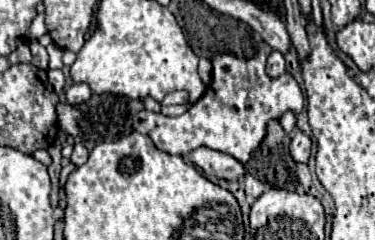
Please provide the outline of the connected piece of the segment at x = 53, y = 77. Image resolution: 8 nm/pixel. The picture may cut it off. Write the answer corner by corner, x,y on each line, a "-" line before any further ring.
49,70
47,72
47,77
49,83
52,85
56,93
60,93
63,91
65,85
65,76
62,70

